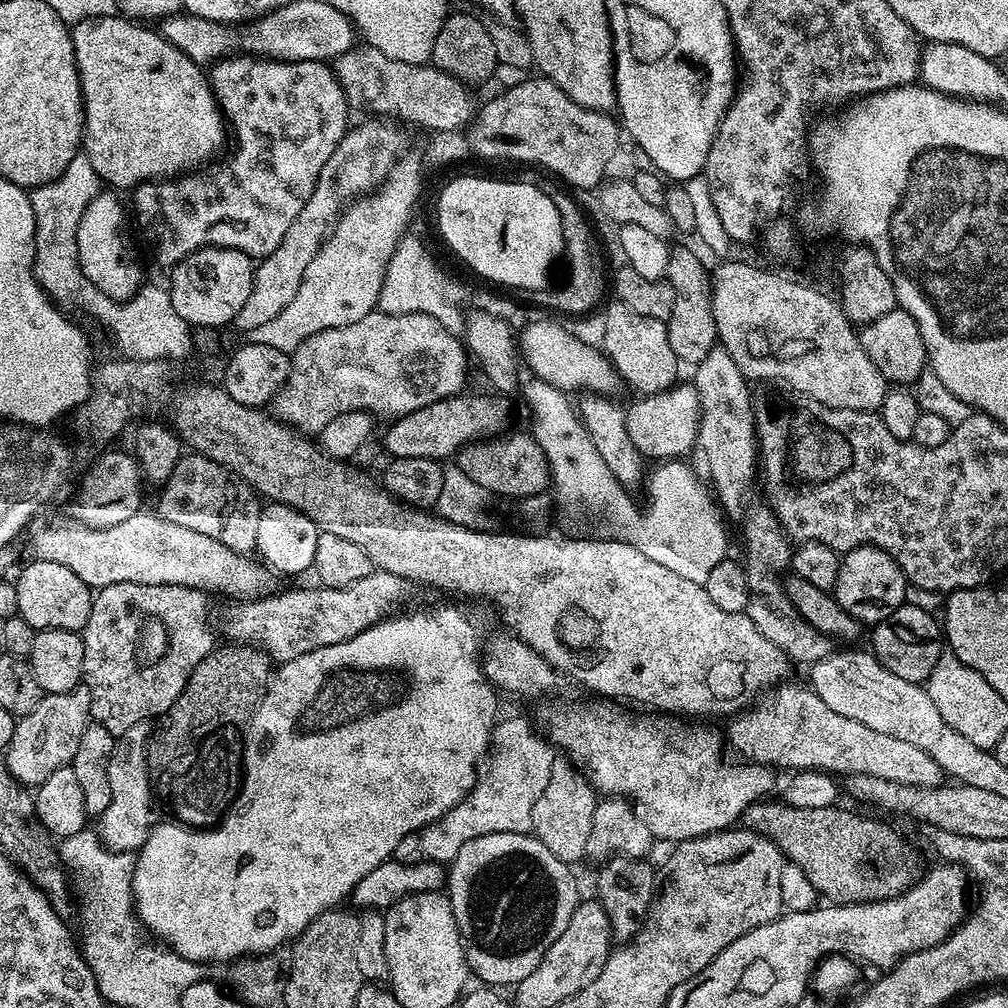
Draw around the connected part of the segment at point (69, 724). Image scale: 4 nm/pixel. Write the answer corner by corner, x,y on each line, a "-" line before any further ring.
83,684
72,692
41,695
38,706
30,714
19,717
2,759
10,774
21,786
39,786
55,770
67,767
78,750
78,743
90,723
92,699

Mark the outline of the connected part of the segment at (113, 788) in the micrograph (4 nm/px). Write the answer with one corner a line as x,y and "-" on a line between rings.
147,720
130,726
118,737
116,749
108,763
110,778
110,806
98,818
98,835
114,852
135,853
146,842
148,833
154,827
152,820
152,800
154,789
148,777
148,741
154,731
153,725

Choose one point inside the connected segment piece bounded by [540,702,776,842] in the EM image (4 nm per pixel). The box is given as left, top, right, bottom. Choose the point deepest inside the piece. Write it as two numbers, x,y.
676,779

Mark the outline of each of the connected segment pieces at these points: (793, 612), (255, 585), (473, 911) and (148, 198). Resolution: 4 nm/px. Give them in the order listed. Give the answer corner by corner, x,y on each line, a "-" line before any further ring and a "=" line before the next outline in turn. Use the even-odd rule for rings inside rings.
760,502
753,508
751,505
747,509
742,523
744,523
744,532
748,535
746,571
749,602
746,615
750,618
750,622
754,622
756,629
767,640
774,642
774,646
778,646
778,650
787,654
793,665
805,664
805,666
811,666
822,658
832,655
834,651
833,641
814,626
810,626
810,622
806,622
806,618
802,618
802,614
798,614
798,610
784,593
780,571
791,565
794,548
784,529
781,528
775,512
768,507
767,503
=
141,510
134,518
126,518
126,522
106,529
85,528
77,522
51,524
43,518
35,517
28,527
29,555
35,560
60,562
93,590
111,584
182,586
209,594
221,592
247,602
269,595
268,583
274,579
273,573
259,559
230,550
222,546
222,542
178,526
176,522
166,522
155,511
=
486,834
466,842
458,850
446,872
446,895
452,904
460,939
464,941
464,953
468,966
477,981
488,986
509,984
515,986
542,962
546,950
554,946
562,930
570,922
578,903
576,884
572,881
573,869
564,864
535,834
=
233,54
211,65
210,83
212,92
216,96
216,102
220,105
220,111
224,114
227,127
230,129
231,135
232,132
236,135
236,149
233,150
232,157
225,164
213,163
211,166
204,166
199,170
181,174
175,178
147,180
145,184
136,185
131,193
131,196
133,196
132,204
130,200
130,208
134,213
135,227
136,224
140,227
145,242
152,247
153,258
165,270
175,268
179,260
185,260
190,253
197,252
199,248
233,248
234,250
242,250
246,255
253,258
259,258
259,256
260,258
266,258
271,252
278,250
282,238
286,238
286,230
290,230
294,218
298,218
298,214
302,214
302,206
306,206
310,194
314,194
314,186
318,182
318,174
322,174
322,166
326,166
326,158
330,158
330,154
334,154
338,142
342,142
344,133
350,127
350,121
348,121
350,105
347,98
344,97
344,87
340,85
340,80
337,78
335,71
327,63
319,60
285,62
283,60
265,60
247,54
-
215,224
220,224
220,236
216,236
212,240
212,227

